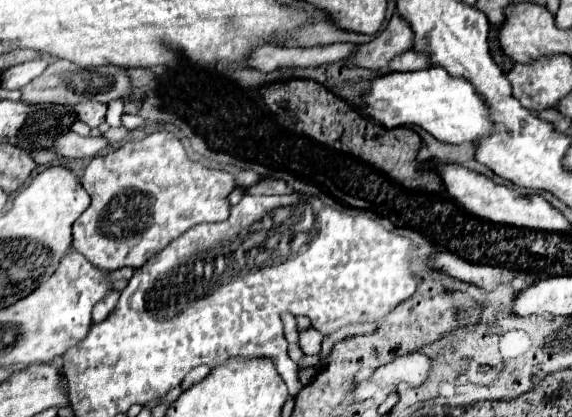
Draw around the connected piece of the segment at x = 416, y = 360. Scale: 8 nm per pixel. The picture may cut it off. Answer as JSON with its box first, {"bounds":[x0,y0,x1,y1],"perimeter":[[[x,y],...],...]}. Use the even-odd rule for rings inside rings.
{"bounds":[355,351,433,401],"perimeter":[[[419,351],[409,353],[377,369],[371,379],[359,383],[355,389],[355,397],[363,401],[373,397],[379,389],[387,385],[398,385],[402,382],[411,387],[417,387],[429,377],[431,369],[433,369],[433,359],[429,355]]]}

